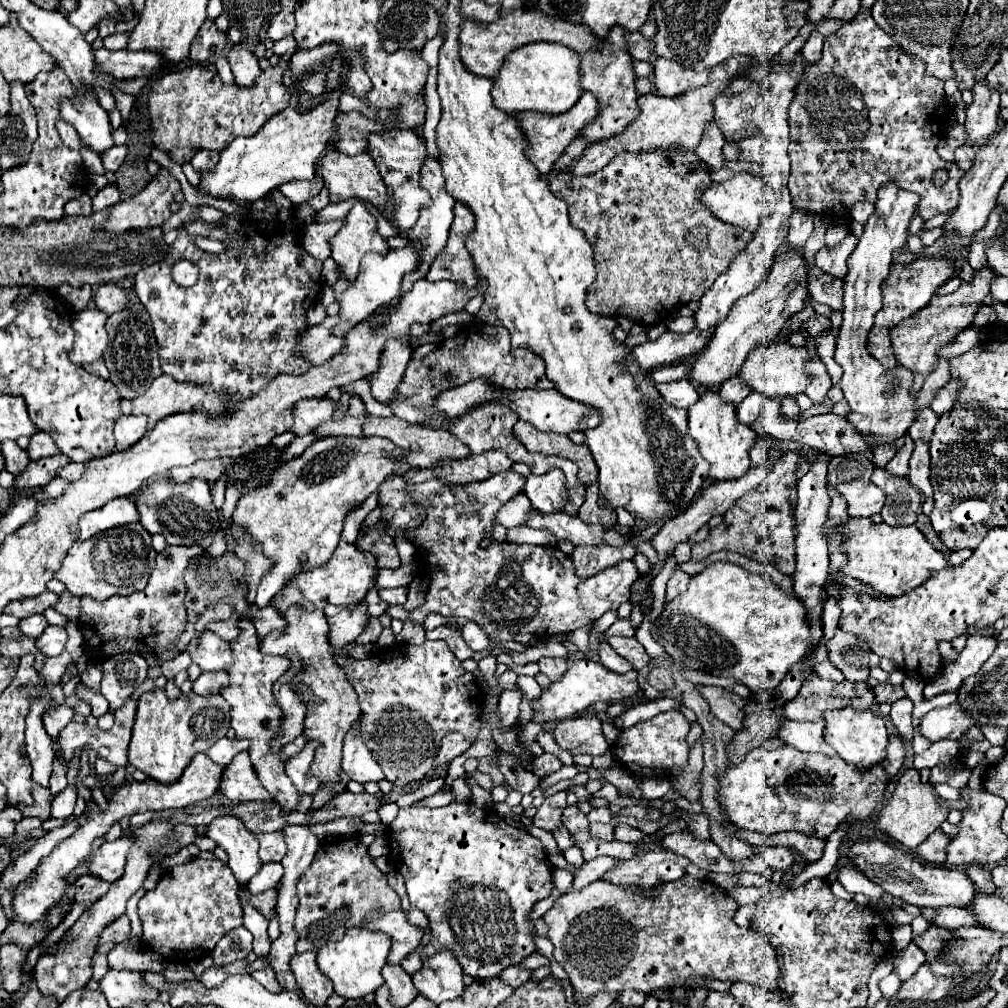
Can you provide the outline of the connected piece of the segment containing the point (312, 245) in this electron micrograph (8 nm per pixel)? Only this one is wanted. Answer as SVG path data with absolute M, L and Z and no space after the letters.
M333 220L326 223L313 222L306 226L302 246L314 258L324 262L331 256L329 240L343 226L344 220Z

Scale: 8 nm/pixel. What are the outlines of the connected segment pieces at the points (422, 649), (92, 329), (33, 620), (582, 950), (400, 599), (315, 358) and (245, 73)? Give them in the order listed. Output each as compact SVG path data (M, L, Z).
M426 642L424 646L412 644L394 644L384 650L376 650L366 660L350 660L344 656L336 656L336 664L344 668L346 680L358 694L358 702L362 708L360 732L364 744L368 744L374 760L380 764L386 780L398 788L410 786L422 778L426 778L434 768L434 756L438 756L440 740L450 732L460 732L470 740L476 740L480 732L480 712L484 704L484 692L478 680L466 672L460 660L452 654L446 642Z
M84 308L72 320L74 330L74 346L70 348L70 360L78 366L92 364L104 356L108 346L106 334L106 314L96 308Z
M42 614L30 616L30 618L26 618L26 620L20 620L20 624L18 624L18 628L22 628L22 634L32 636L32 638L38 638L38 636L44 632L46 626L48 626L48 624L46 624L46 620L44 620Z
M692 876L664 884L658 888L654 898L636 896L634 890L624 890L620 886L596 880L580 892L562 894L544 914L544 920L550 926L548 936L554 944L554 958L568 972L570 982L580 992L584 1004L588 1004L588 996L598 990L622 992L634 988L652 992L674 986L686 988L686 982L694 978L742 980L764 990L778 990L776 980L780 976L780 968L776 950L752 928L740 928L734 924L734 909L738 908L739 905L726 896L720 886L712 884L710 880L696 880Z
M383 588L378 591L378 594L389 605L403 605L407 600L408 588Z
M338 316L326 318L322 324L310 326L302 336L298 336L298 356L308 360L312 366L328 362L332 356L336 356L342 346L342 336L332 336L330 328L338 324Z
M244 42L240 44L234 44L228 52L228 60L230 60L230 66L232 66L232 72L234 72L234 80L240 84L240 86L250 86L254 82L254 78L262 72L260 66L258 66L258 58L254 56L254 52L250 52L246 48Z

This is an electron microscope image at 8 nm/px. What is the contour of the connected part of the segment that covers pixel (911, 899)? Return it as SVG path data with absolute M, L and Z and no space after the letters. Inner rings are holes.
M858 840L848 846L846 858L872 882L880 884L886 892L902 898L918 908L940 908L940 906L964 906L974 898L972 880L960 870L948 870L946 866L922 864L916 852L894 848L884 844L884 840Z

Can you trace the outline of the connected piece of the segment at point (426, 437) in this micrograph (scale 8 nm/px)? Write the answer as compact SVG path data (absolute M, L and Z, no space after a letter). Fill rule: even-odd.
M396 416L392 418L370 418L370 422L364 426L364 436L382 436L394 442L396 446L406 450L406 460L420 468L434 468L438 460L462 460L470 456L472 452L446 428L430 428L430 426L412 426L406 420L400 420Z

